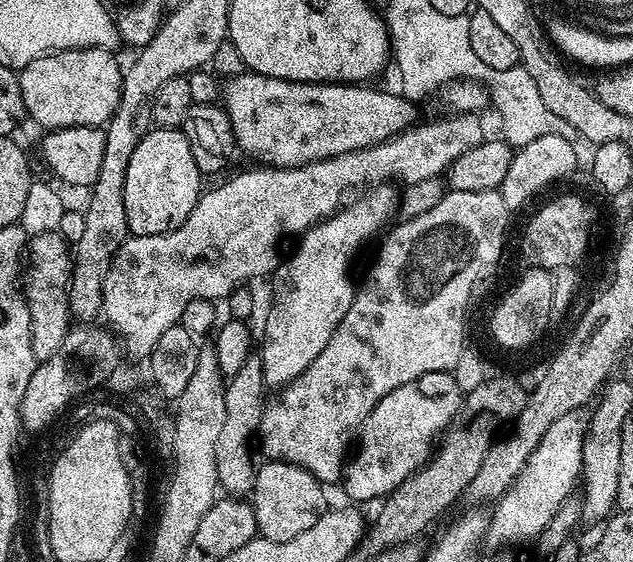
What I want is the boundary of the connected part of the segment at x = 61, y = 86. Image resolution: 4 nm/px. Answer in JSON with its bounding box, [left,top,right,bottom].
[18,49,123,130]

